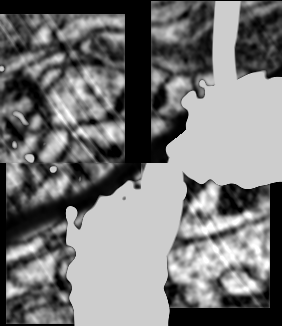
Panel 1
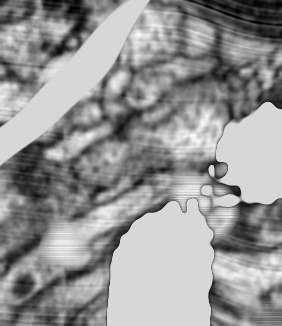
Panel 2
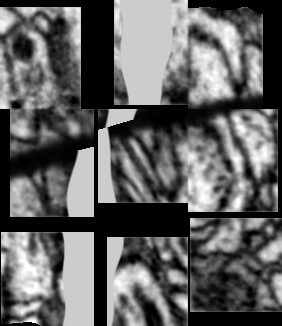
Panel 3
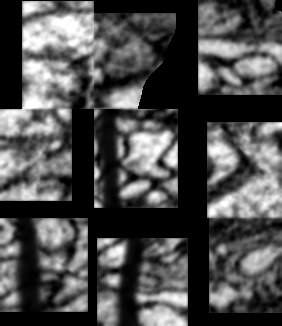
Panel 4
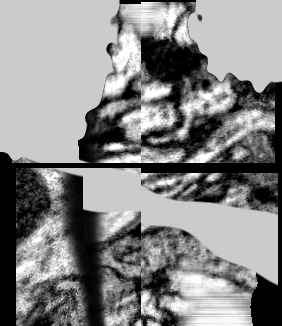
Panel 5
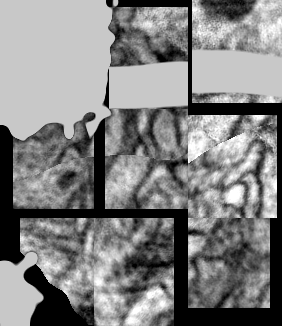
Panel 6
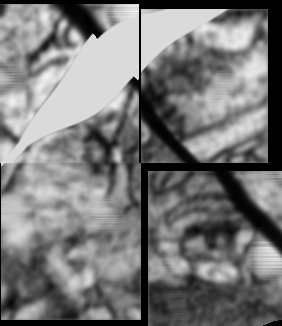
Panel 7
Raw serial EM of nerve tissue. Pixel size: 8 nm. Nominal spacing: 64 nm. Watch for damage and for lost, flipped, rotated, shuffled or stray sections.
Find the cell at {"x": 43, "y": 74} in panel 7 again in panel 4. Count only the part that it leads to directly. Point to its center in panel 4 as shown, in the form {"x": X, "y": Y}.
{"x": 78, "y": 35}

